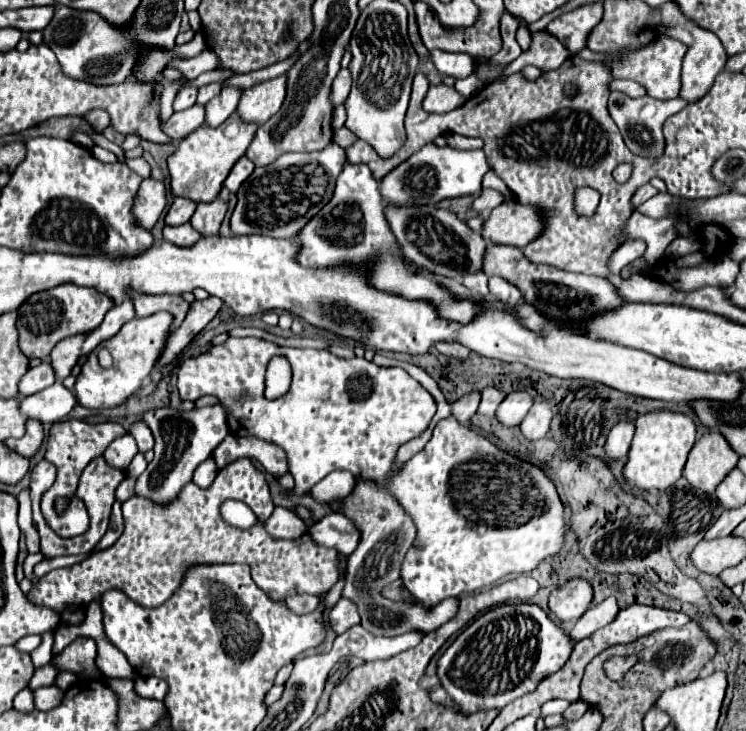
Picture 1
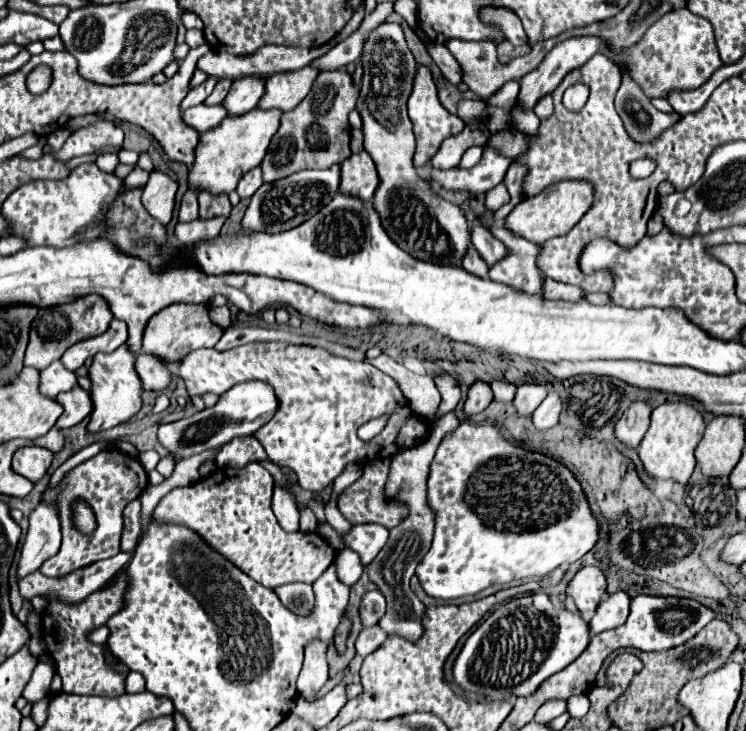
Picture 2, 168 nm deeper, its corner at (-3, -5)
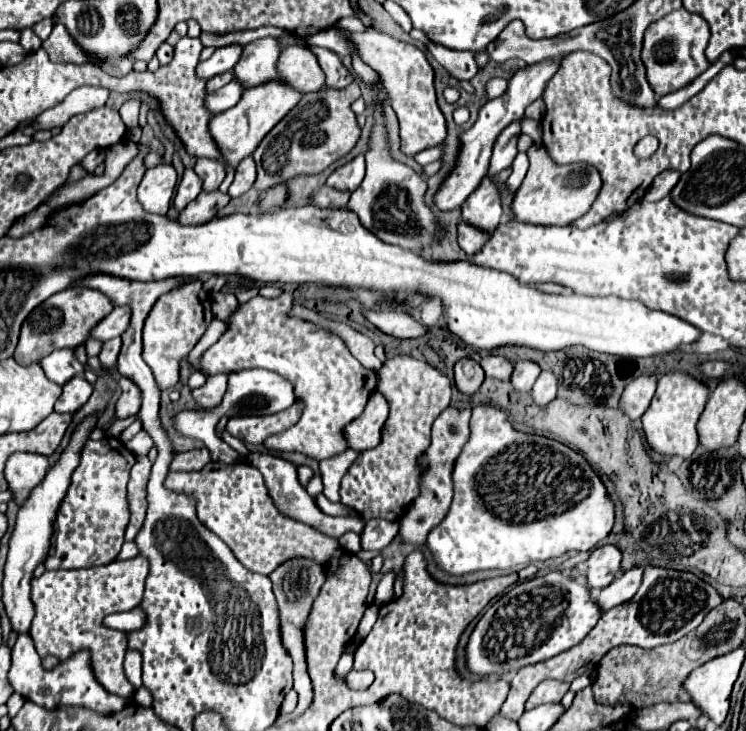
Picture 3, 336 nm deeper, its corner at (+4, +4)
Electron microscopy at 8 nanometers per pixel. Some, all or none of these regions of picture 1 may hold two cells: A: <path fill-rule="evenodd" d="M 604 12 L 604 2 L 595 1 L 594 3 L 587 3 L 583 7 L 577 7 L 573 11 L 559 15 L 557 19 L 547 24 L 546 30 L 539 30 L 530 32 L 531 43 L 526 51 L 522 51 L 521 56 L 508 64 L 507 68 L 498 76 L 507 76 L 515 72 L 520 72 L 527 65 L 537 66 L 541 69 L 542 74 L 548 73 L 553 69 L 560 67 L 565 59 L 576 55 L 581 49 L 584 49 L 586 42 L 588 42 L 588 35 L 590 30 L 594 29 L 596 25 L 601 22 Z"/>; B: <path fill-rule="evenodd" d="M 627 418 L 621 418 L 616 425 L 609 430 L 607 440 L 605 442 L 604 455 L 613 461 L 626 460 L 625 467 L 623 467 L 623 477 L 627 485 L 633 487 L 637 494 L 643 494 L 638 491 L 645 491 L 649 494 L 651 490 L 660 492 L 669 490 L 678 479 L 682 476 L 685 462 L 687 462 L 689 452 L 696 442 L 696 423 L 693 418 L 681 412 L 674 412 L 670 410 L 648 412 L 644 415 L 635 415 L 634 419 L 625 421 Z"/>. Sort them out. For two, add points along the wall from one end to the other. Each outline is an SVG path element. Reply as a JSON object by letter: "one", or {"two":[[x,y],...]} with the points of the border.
{"A":{"two":[[546,30],[551,32],[560,41],[570,55]]},"B":{"two":[[633,419],[634,431],[625,459]]}}

